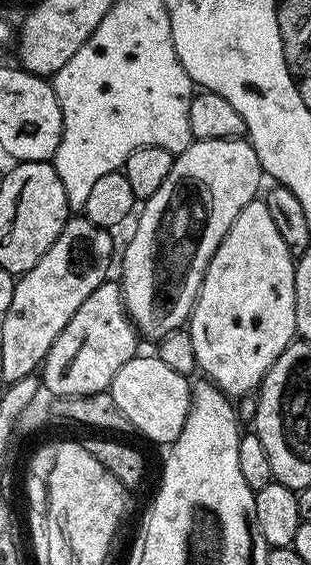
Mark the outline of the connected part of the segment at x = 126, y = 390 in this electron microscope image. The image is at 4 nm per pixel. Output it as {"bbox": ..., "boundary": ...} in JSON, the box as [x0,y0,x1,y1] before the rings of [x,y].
{"bbox":[110,353,192,445],"boundary":[[[139,353],[120,365],[120,373],[110,382],[110,396],[116,405],[120,405],[120,413],[128,417],[131,428],[139,431],[146,439],[154,443],[169,445],[176,437],[180,437],[180,429],[184,429],[184,421],[188,417],[190,389],[192,383],[187,376],[176,373],[169,365],[164,365],[157,354]]]}

